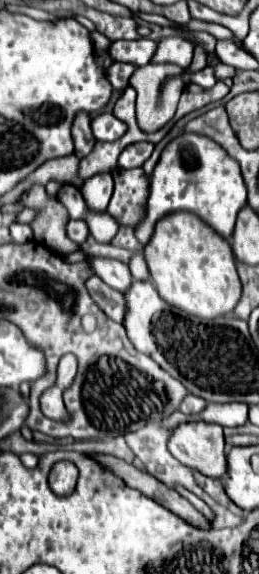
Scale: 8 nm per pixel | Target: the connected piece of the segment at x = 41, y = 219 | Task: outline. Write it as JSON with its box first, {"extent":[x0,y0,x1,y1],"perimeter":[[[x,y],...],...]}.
{"extent":[19,184,75,256],"perimeter":[[[33,184],[19,198],[19,202],[25,208],[37,210],[37,214],[35,214],[35,218],[31,222],[35,240],[43,242],[51,250],[57,250],[61,256],[65,256],[65,254],[75,250],[75,242],[69,240],[67,232],[65,232],[65,224],[69,222],[67,208],[55,196],[47,194],[45,186]]]}

